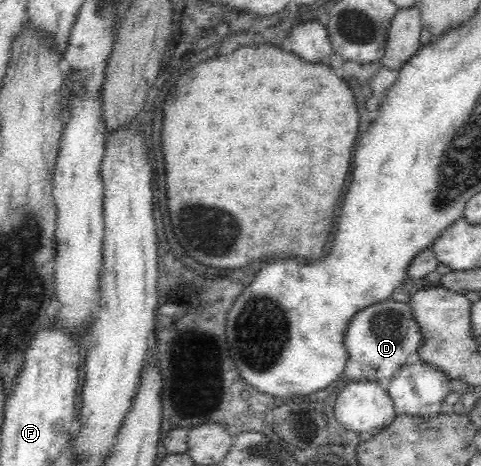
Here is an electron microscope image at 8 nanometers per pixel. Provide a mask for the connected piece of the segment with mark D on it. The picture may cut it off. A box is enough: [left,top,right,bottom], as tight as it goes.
[345,299,424,385]

